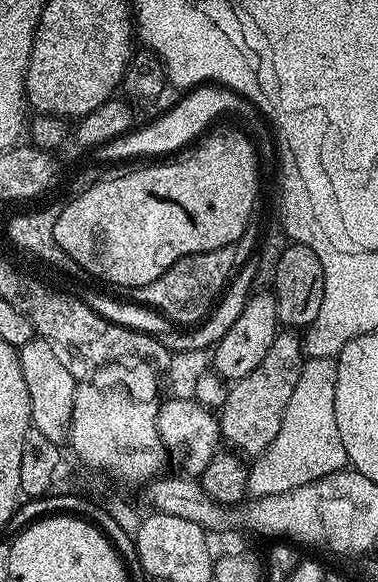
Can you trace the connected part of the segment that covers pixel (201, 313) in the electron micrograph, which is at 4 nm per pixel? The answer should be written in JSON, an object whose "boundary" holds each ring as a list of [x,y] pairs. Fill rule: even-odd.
{"boundary":[[[219,247],[210,253],[187,255],[176,261],[155,283],[143,283],[131,291],[131,301],[155,309],[177,327],[193,327],[205,321],[220,301],[226,286],[229,285],[239,265],[237,247]]]}

